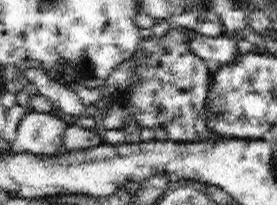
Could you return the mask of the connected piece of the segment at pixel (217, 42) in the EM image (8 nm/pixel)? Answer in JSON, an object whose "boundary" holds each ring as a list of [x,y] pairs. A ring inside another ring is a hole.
{"boundary":[[[195,32],[190,45],[199,57],[207,62],[215,63],[216,66],[233,63],[235,57],[242,54],[237,48],[237,39],[229,36],[206,37]]]}

